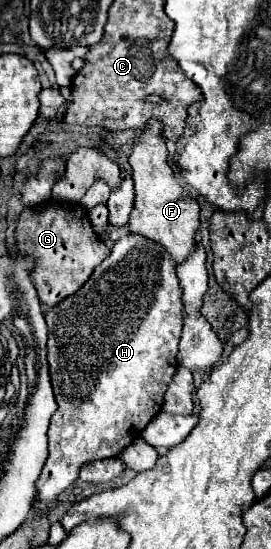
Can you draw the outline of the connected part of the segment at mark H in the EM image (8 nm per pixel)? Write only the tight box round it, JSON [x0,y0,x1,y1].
[38,233,182,513]

